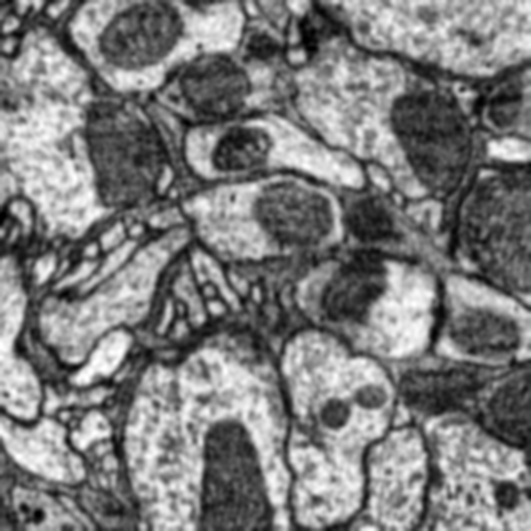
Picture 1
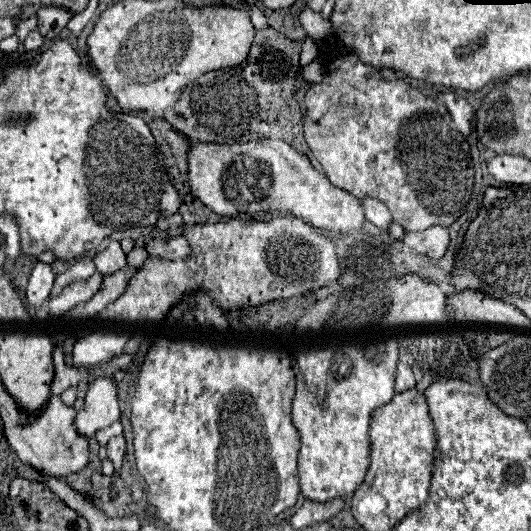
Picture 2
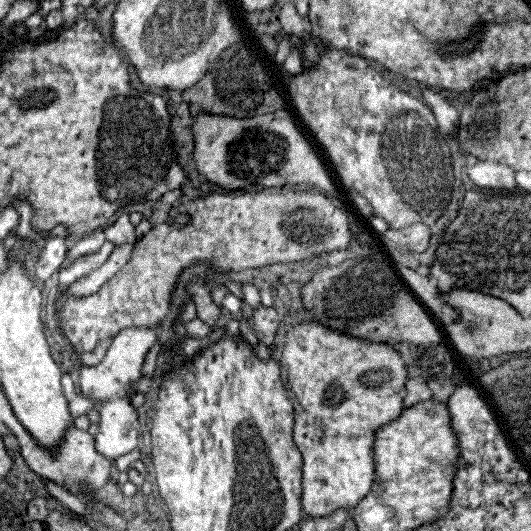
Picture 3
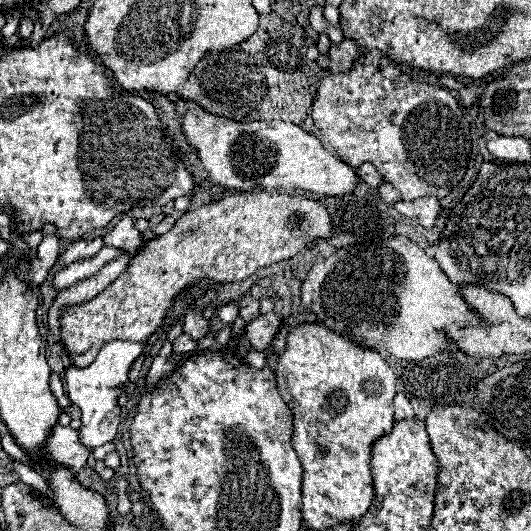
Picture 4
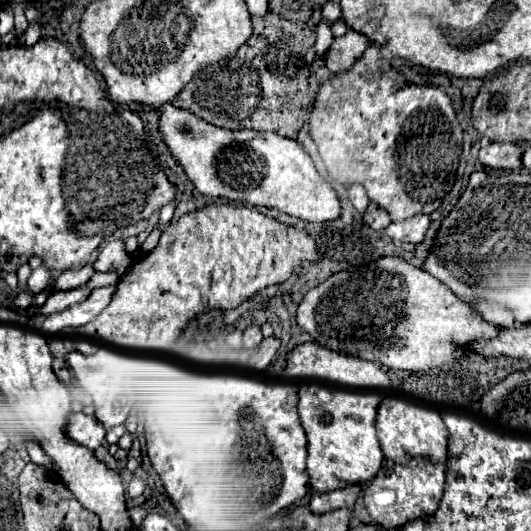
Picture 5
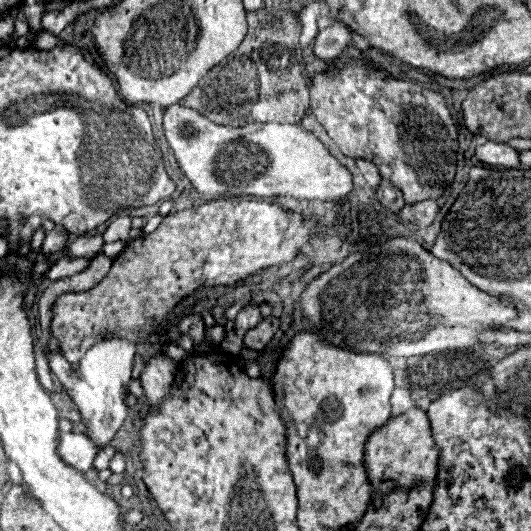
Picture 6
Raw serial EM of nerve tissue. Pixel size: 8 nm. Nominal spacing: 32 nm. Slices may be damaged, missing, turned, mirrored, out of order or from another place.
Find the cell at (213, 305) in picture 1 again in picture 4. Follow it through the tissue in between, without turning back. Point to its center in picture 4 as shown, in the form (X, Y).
(228, 313)

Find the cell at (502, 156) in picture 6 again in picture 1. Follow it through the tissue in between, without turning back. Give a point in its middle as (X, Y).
(518, 152)

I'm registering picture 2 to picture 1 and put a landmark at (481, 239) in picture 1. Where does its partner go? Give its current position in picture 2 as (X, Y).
(492, 256)

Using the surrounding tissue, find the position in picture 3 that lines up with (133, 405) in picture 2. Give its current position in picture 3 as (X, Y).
(151, 431)

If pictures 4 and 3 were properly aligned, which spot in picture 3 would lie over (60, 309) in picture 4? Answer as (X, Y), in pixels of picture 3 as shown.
(64, 305)

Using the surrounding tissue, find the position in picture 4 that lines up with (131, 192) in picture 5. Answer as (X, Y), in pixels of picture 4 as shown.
(146, 176)

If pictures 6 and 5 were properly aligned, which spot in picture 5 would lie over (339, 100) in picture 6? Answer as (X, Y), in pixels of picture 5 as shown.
(343, 117)

